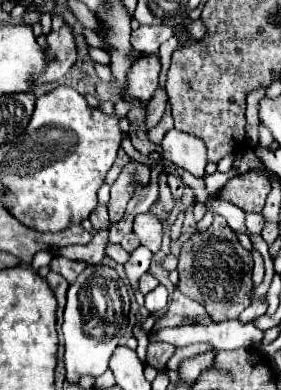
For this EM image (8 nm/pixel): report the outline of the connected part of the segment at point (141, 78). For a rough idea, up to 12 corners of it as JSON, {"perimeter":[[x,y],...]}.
{"perimeter":[[157,56],[133,62],[127,98],[149,102],[157,90]]}

